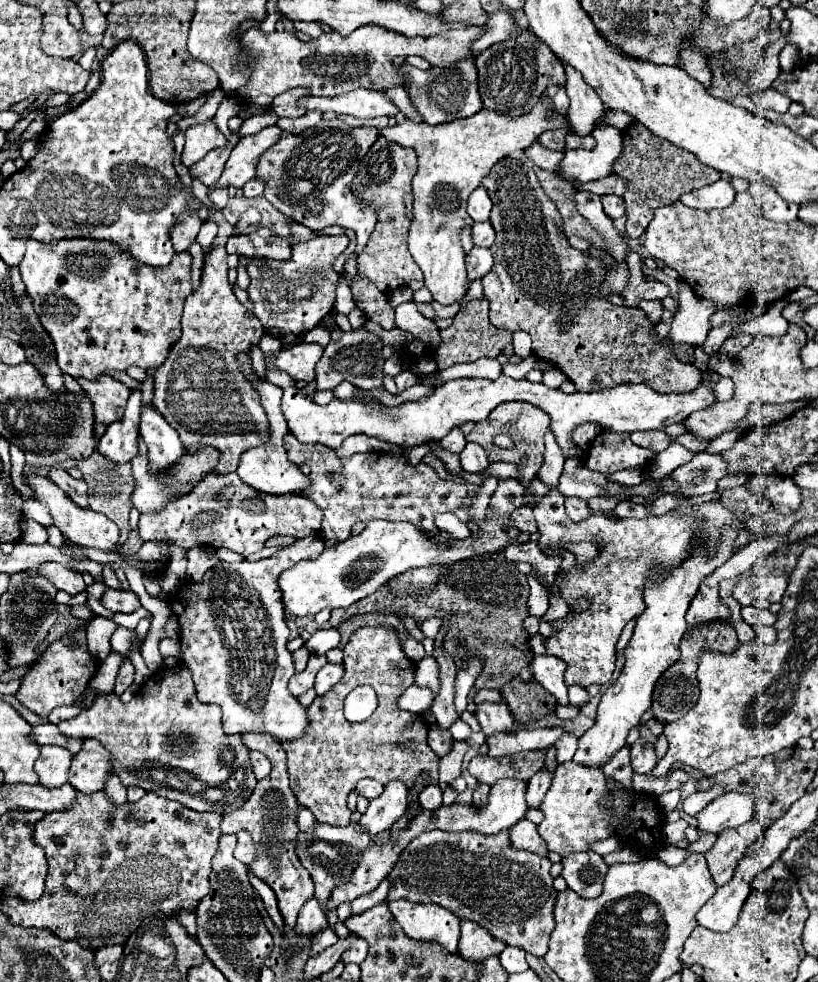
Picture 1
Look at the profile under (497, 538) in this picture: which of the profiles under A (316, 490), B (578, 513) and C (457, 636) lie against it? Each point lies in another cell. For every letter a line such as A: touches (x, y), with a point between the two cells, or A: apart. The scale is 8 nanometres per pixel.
A: touches (407, 522)
B: apart
C: touches (473, 556)

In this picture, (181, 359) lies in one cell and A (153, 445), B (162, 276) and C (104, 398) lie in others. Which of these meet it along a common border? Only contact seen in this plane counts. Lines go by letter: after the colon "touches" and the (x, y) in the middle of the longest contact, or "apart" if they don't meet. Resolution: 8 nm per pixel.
A: touches (169, 424)
B: touches (180, 331)
C: apart

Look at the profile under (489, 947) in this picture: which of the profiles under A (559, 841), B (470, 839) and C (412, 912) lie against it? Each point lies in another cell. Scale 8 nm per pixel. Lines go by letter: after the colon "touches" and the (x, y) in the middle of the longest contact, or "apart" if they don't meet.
A: apart
B: touches (484, 928)
C: touches (459, 935)

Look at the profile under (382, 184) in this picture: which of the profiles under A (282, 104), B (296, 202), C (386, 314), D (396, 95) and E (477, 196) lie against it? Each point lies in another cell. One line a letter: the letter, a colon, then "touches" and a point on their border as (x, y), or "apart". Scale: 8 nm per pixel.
A: apart
B: touches (360, 200)
C: touches (369, 280)
D: apart
E: apart

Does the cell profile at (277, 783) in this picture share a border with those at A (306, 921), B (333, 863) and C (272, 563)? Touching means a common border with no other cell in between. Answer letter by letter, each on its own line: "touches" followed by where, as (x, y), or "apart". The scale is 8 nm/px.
A: touches (298, 913)
B: touches (304, 866)
C: touches (265, 733)

